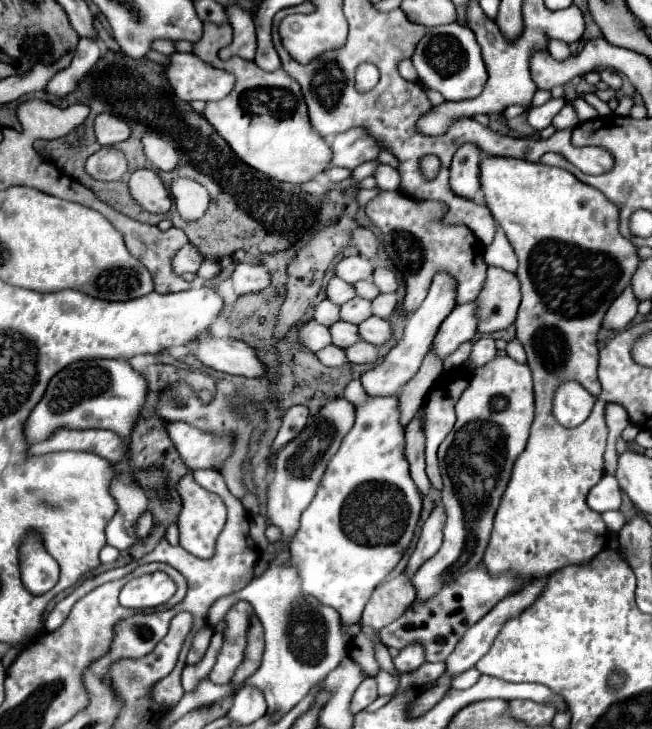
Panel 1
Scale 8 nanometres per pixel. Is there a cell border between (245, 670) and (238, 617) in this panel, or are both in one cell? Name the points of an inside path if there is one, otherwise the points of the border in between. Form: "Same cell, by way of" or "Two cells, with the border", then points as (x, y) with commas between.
Two cells, with the border (231, 682), (237, 669), (243, 664), (248, 643), (247, 635), (250, 629), (250, 620), (255, 615)

